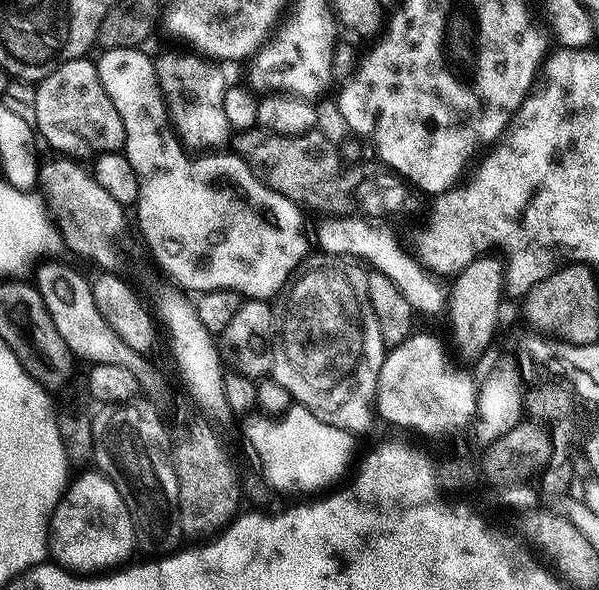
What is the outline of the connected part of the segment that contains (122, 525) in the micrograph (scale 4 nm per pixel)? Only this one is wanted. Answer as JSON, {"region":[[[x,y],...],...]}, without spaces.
{"region":[[[98,470],[83,472],[68,483],[49,529],[49,556],[54,563],[76,574],[107,574],[126,565],[134,552],[135,527],[129,518],[125,498],[117,494],[117,486]]]}

